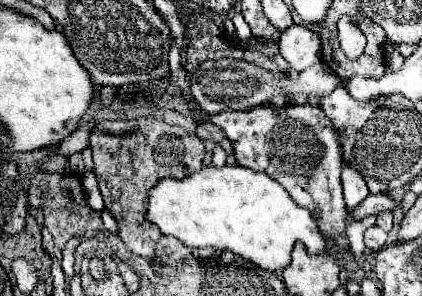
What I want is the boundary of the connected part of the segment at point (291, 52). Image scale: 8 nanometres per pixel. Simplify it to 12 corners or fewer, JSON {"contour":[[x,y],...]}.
{"contour":[[300,24],[284,30],[280,54],[298,72],[318,62],[320,34]]}

